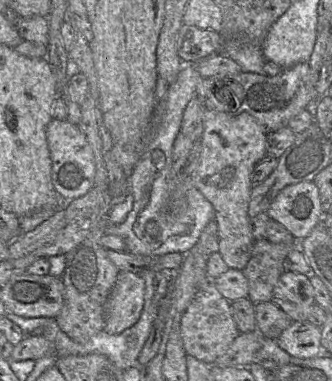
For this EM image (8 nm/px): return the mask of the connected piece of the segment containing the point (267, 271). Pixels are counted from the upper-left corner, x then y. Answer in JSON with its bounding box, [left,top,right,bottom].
[242,239,298,303]

